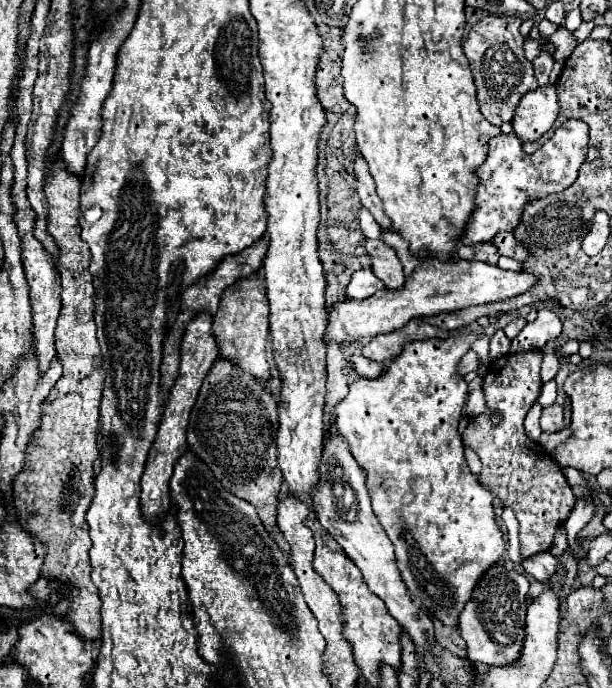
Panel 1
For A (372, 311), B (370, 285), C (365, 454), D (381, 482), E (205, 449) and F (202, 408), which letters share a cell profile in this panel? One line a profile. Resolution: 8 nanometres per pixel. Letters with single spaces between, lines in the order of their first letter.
A
B
C D
E F

